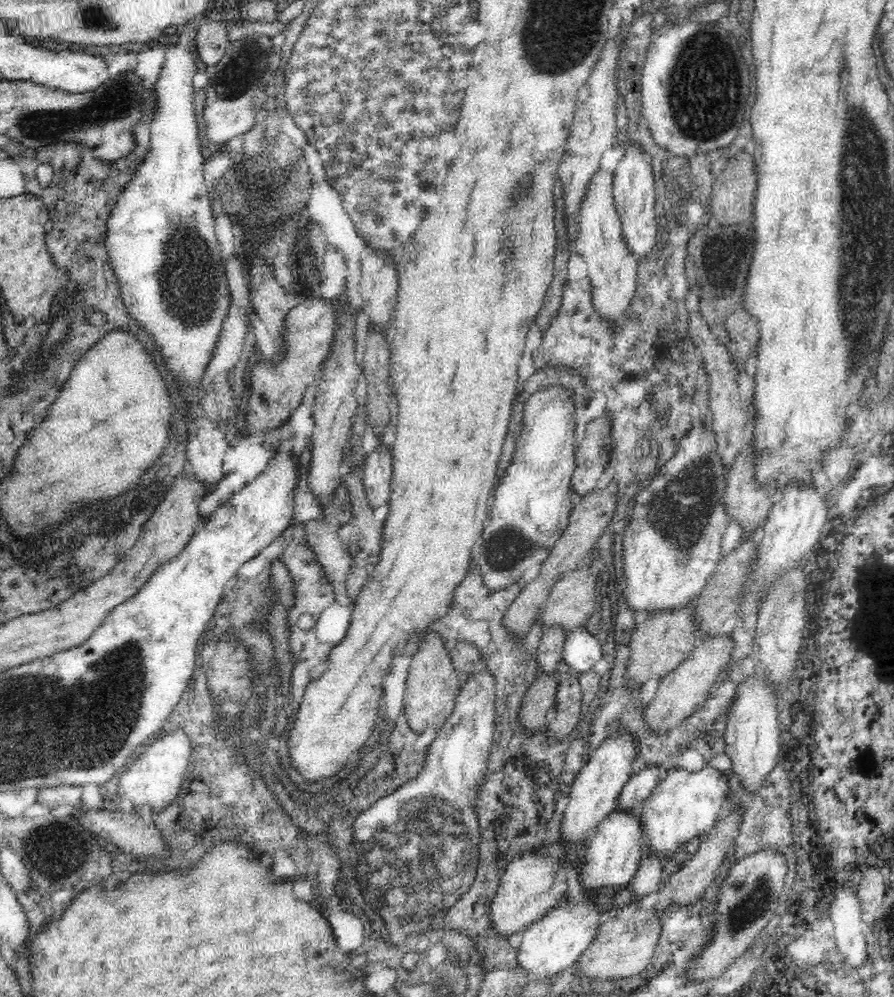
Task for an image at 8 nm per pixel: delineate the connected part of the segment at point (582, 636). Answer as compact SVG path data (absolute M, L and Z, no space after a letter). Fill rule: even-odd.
M578 628L567 633L564 641L564 663L576 673L587 673L602 658L602 648L596 633Z

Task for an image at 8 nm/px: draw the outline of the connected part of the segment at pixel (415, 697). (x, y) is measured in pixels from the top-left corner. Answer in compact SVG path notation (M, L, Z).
M436 630L426 633L414 654L403 697L404 715L416 735L425 736L438 731L454 710L456 697L462 688L462 679L456 673L449 650Z

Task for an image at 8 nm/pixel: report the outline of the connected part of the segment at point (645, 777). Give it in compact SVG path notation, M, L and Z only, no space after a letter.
M648 761L647 766L638 773L633 774L618 795L616 810L630 810L630 808L643 803L647 796L658 786L664 772L660 766Z

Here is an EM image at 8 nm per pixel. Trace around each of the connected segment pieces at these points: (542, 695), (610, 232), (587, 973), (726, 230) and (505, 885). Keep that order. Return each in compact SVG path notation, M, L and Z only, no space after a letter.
M556 672L552 675L540 675L528 688L518 713L518 721L524 731L545 729L549 721L548 715L555 706L556 690L558 690Z
M598 170L588 183L583 202L574 219L578 238L574 244L576 252L586 261L587 279L591 286L591 303L594 310L602 315L604 321L614 325L624 317L626 308L632 302L635 289L635 276L638 270L638 258L634 256L622 234L621 218L614 203L614 177Z
M640 904L612 907L604 916L600 929L597 930L590 946L577 961L581 978L586 980L632 978L640 974L650 964L658 939L661 936L662 912L642 910Z
M706 224L704 228L698 229L697 232L698 234L693 234L693 237L689 240L685 260L685 274L687 275L689 287L694 288L698 293L699 310L704 323L707 324L720 344L728 347L733 364L742 368L740 370L740 374L742 374L744 373L744 363L757 348L760 336L758 319L747 313L742 306L748 267L754 252L754 233L750 225L741 226L740 224L728 227L718 226L718 228L710 228L710 224Z
M532 854L516 856L506 867L500 886L494 892L492 904L489 906L489 921L498 934L498 941L500 936L510 937L514 932L542 918L559 902L566 889L566 868L558 854L546 858L536 858Z

